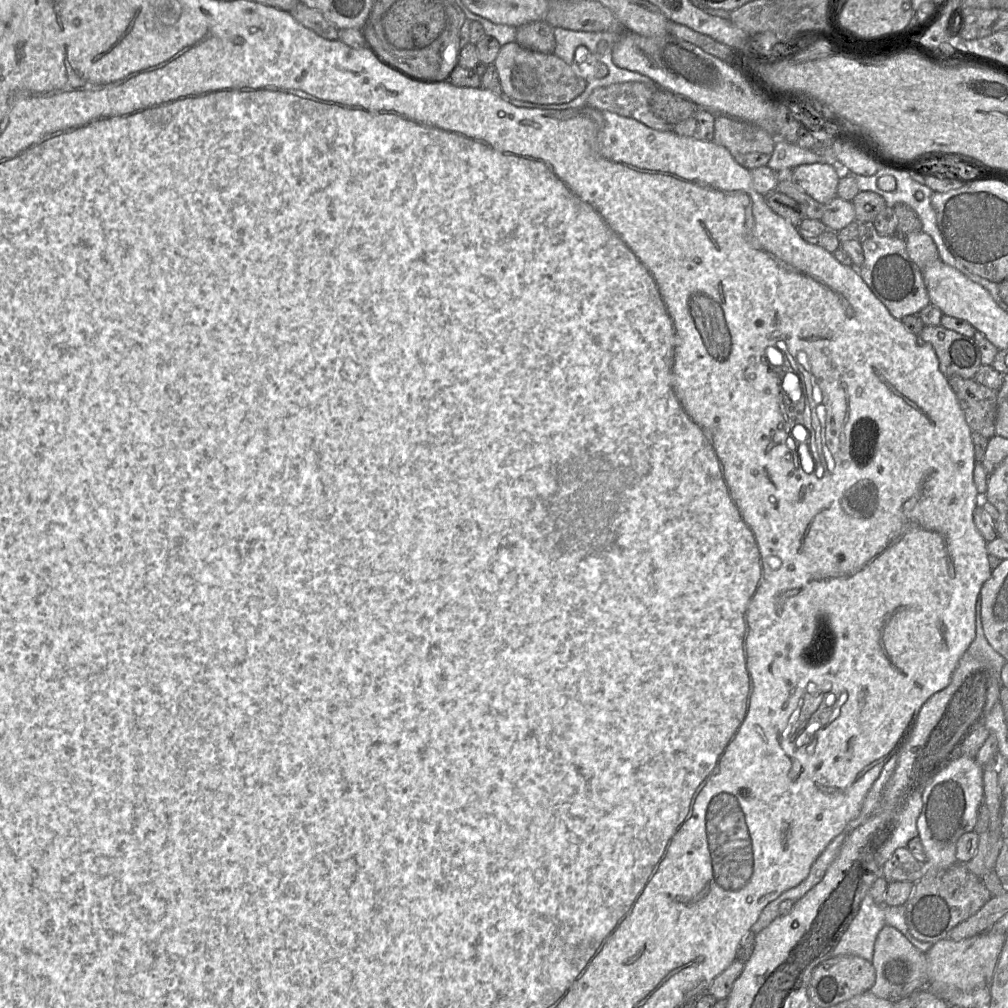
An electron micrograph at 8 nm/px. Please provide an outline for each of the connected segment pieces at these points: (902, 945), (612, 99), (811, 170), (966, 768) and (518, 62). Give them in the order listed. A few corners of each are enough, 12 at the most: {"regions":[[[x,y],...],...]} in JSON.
{"regions":[[[885,925],[870,992],[893,1004],[931,984],[925,953]],[[642,82],[596,88],[586,106],[632,118],[658,131],[673,125],[656,116],[657,87]],[[813,163],[792,182],[823,205],[837,197],[841,170]],[[960,756],[922,793],[922,876],[957,863],[974,830],[983,768]],[[501,46],[502,93],[564,104],[586,80],[553,53]]]}

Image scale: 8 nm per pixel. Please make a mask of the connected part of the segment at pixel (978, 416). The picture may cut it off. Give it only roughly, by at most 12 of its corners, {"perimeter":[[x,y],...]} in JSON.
{"perimeter":[[956,376],[948,383],[971,431],[995,436],[997,391]]}

